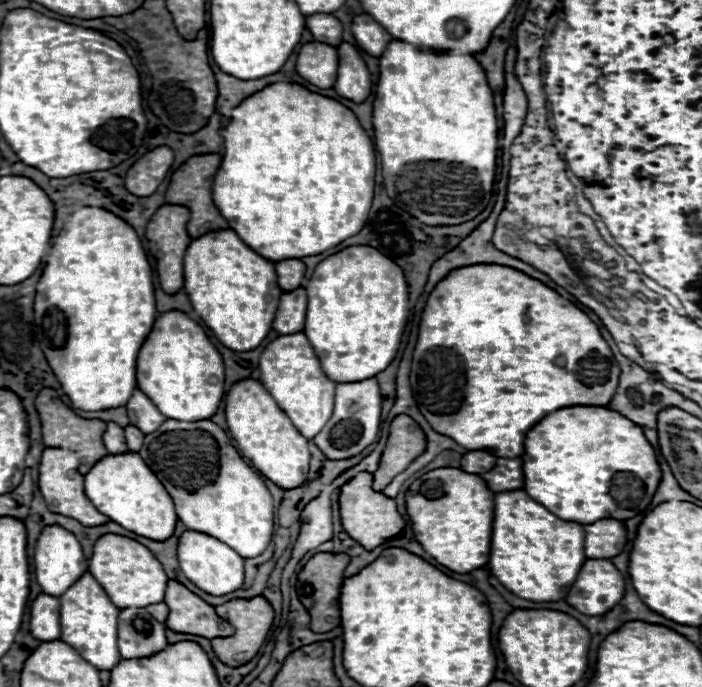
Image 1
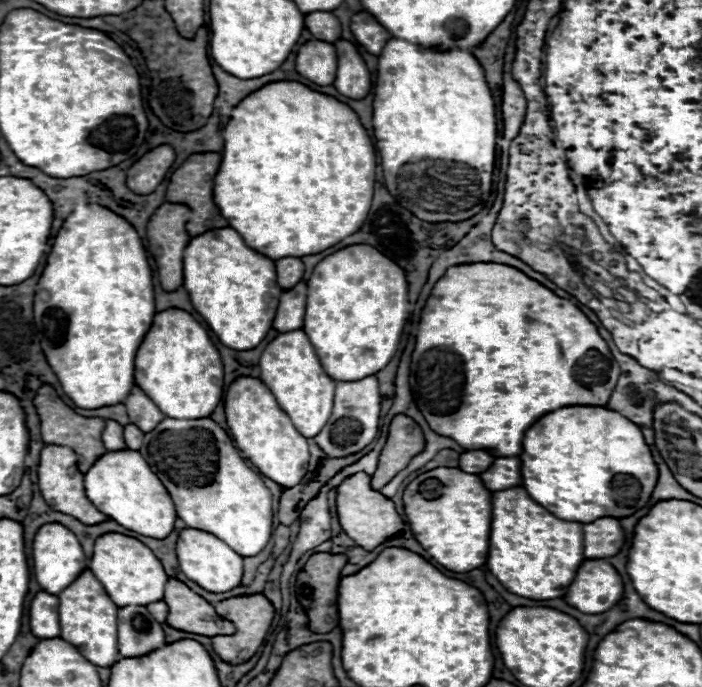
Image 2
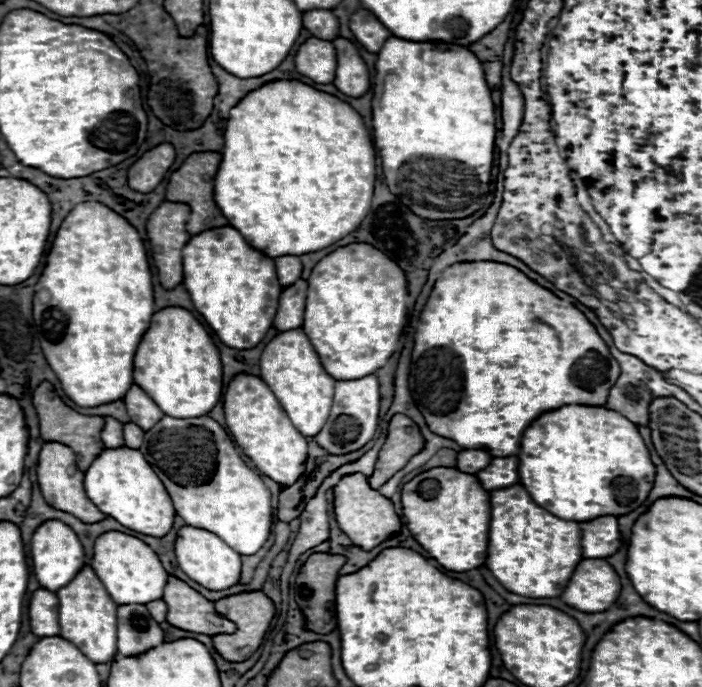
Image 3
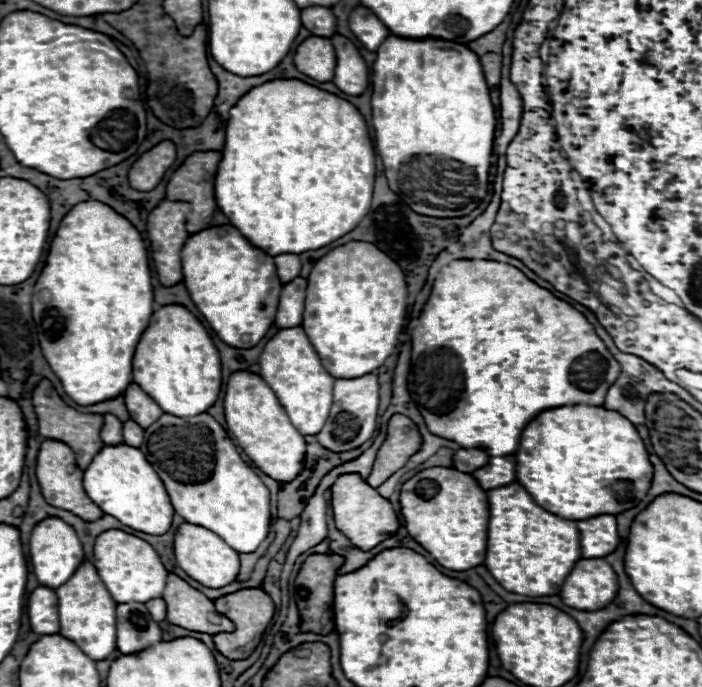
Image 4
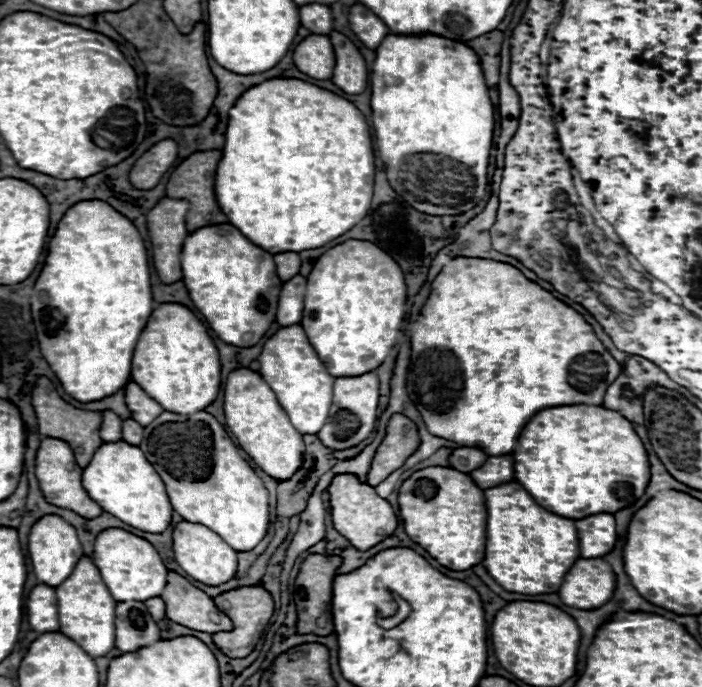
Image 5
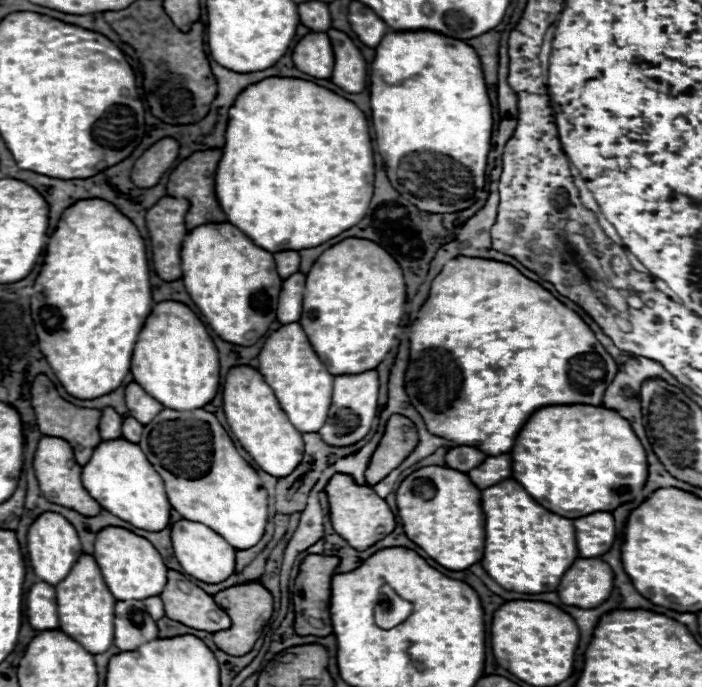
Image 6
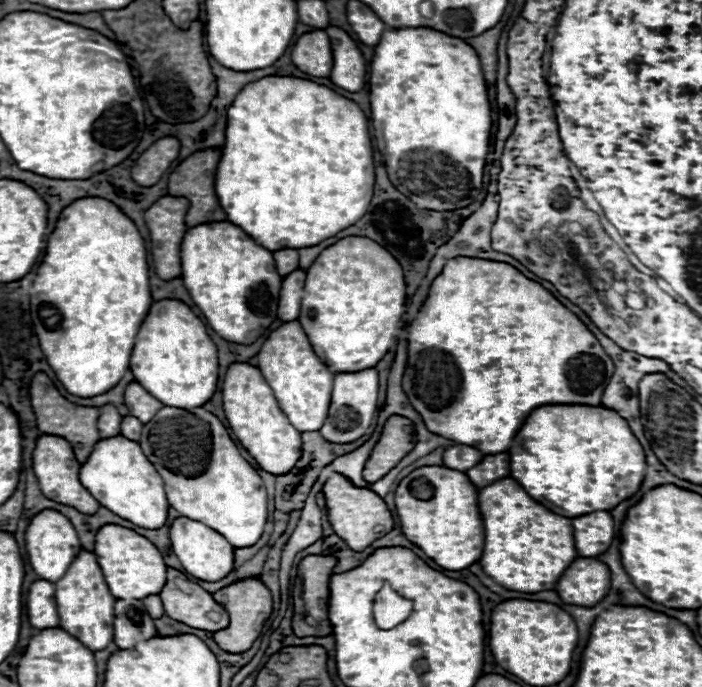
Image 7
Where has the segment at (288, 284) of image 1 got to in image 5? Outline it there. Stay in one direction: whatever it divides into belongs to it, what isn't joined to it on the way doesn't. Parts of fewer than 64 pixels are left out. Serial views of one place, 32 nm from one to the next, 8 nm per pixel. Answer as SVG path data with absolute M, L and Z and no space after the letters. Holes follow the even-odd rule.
M296 252L276 254L274 262L276 262L276 272L278 272L282 282L290 280L292 276L296 276L300 272L300 256Z

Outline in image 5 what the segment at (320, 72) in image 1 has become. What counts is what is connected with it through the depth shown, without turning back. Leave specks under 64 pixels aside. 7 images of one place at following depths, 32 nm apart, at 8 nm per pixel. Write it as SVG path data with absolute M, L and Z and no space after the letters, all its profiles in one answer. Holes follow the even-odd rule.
M308 36L294 50L294 64L300 72L316 78L330 80L334 74L334 48L328 36Z

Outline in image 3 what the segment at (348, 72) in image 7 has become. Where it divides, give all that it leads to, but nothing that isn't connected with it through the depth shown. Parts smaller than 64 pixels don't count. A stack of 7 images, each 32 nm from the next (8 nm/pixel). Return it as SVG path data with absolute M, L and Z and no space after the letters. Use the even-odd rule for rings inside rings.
M346 38L332 40L338 56L338 72L334 78L334 86L352 98L360 98L370 90L370 72L366 62L358 54L356 46Z

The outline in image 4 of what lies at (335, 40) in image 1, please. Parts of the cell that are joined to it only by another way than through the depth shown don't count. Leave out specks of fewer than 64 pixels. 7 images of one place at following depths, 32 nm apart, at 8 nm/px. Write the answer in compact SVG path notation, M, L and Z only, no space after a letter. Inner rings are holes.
M306 8L302 16L302 26L308 28L314 36L332 38L336 34L336 16L328 8Z

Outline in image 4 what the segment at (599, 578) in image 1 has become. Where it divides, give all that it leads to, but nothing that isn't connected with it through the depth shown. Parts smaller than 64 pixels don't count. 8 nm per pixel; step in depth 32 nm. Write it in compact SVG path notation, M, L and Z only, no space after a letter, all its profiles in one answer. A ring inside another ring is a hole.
M582 558L566 578L560 598L566 606L596 612L606 608L614 600L618 588L618 576L604 558Z

